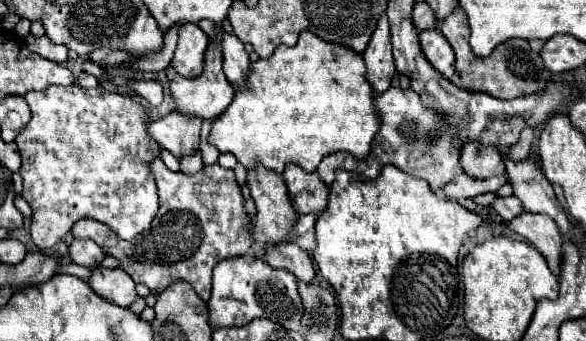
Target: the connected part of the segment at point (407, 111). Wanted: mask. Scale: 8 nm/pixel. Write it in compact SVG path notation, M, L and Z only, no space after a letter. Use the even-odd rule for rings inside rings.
M389 87L389 91L375 97L373 107L375 107L375 113L379 113L381 127L373 139L371 153L363 161L357 161L349 153L331 153L329 157L325 157L319 163L317 173L325 179L327 185L335 177L337 169L355 171L367 179L375 179L381 173L383 165L395 165L397 169L401 169L409 175L425 179L429 183L431 191L437 191L463 171L459 165L459 153L461 153L463 143L451 133L451 127L445 125L441 117L437 117L435 113L431 113L431 109L421 105L419 95L413 89L401 91L399 87ZM437 127L441 127L439 133L437 133ZM431 135L435 135L433 143L429 141Z

